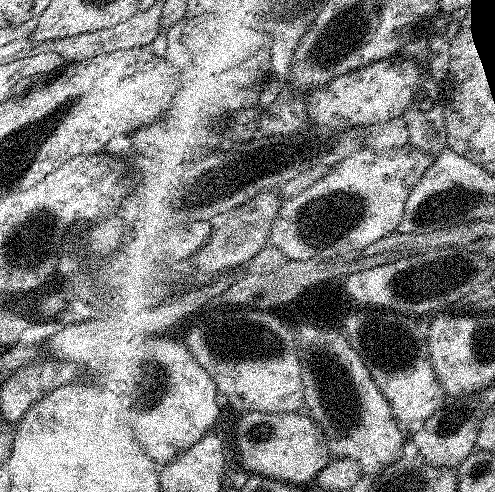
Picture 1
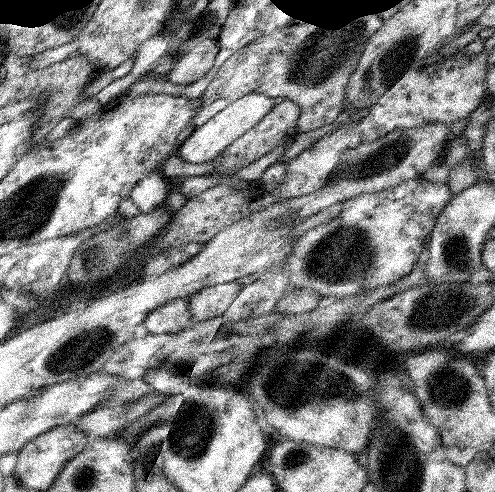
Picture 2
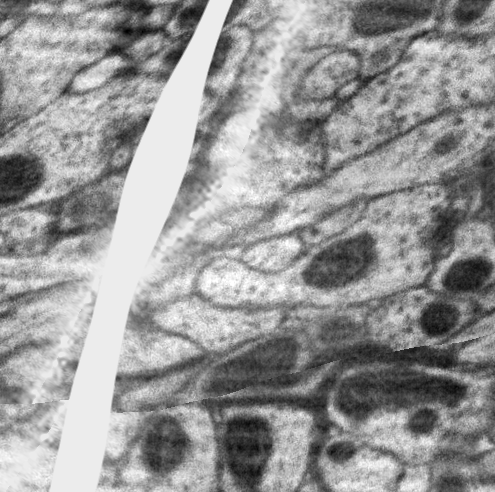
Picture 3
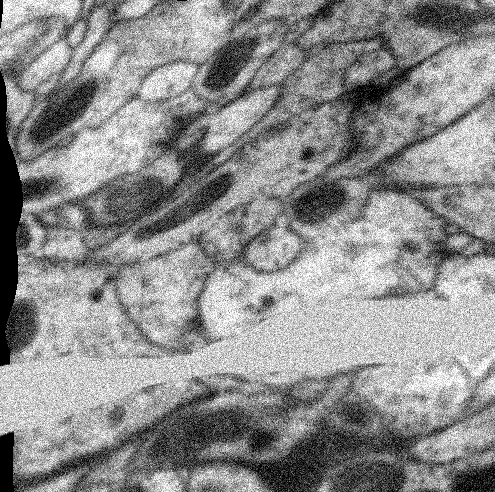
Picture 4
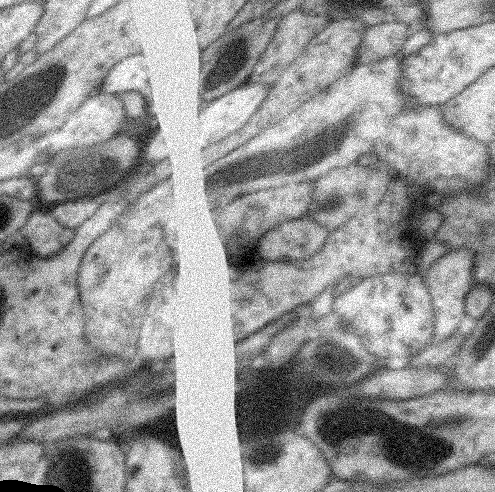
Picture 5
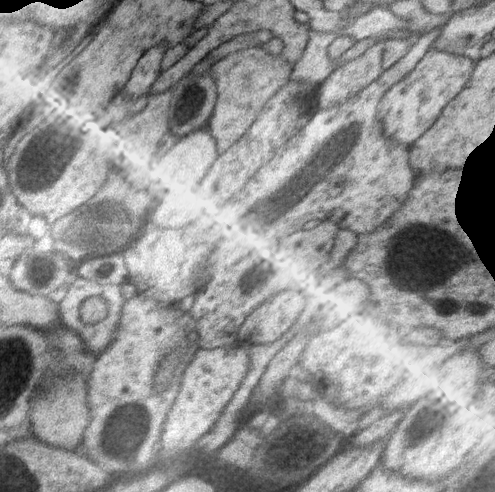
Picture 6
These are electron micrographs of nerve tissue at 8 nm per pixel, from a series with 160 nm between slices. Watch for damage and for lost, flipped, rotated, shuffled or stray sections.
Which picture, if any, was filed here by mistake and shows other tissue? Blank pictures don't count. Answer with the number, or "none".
none

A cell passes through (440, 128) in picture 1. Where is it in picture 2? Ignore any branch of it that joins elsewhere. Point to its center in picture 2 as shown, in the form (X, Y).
(468, 172)

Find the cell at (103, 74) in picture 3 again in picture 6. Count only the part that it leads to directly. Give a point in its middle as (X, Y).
(149, 70)

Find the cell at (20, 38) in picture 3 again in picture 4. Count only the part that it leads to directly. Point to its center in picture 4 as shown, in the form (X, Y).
(178, 30)

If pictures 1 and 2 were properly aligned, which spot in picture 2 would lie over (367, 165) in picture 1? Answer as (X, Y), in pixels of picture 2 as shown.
(404, 187)

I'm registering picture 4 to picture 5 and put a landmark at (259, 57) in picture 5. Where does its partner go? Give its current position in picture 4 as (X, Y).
(261, 71)

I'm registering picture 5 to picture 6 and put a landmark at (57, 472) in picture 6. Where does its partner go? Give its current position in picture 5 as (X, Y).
(43, 401)

